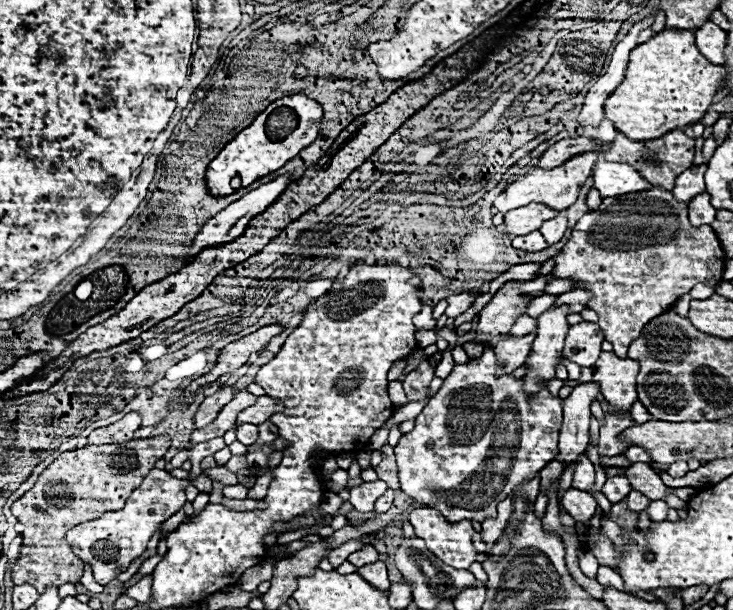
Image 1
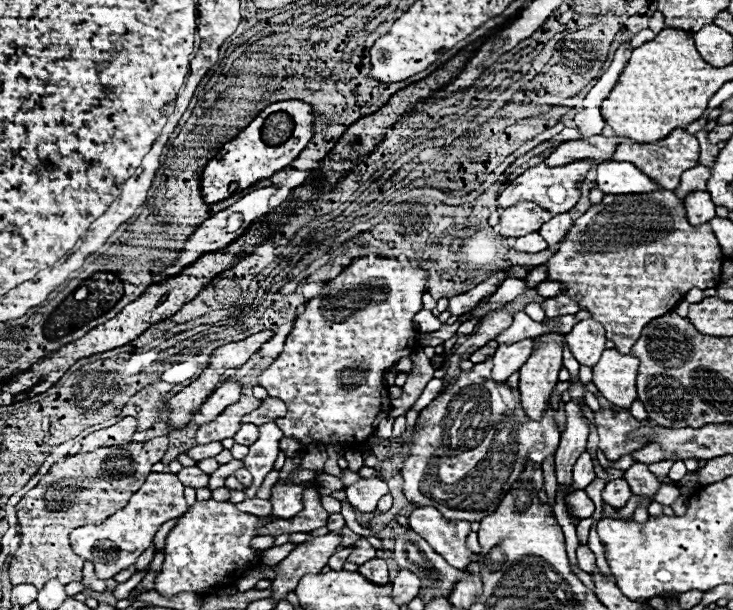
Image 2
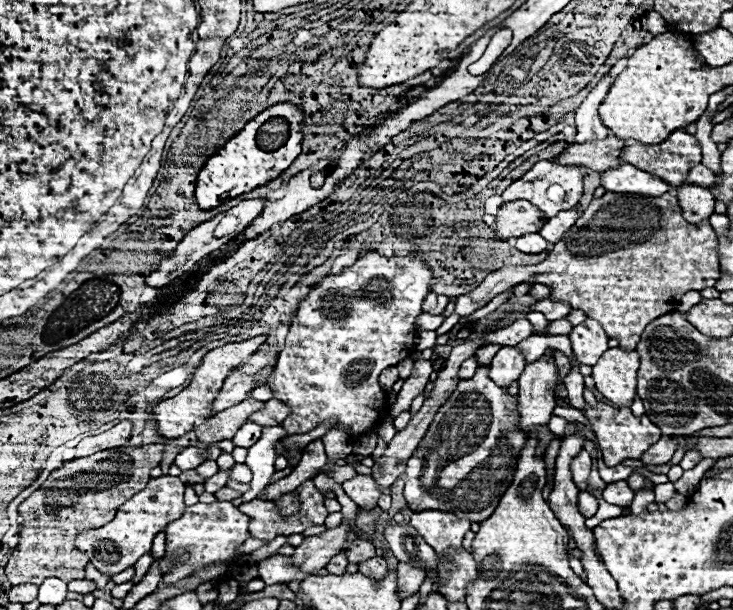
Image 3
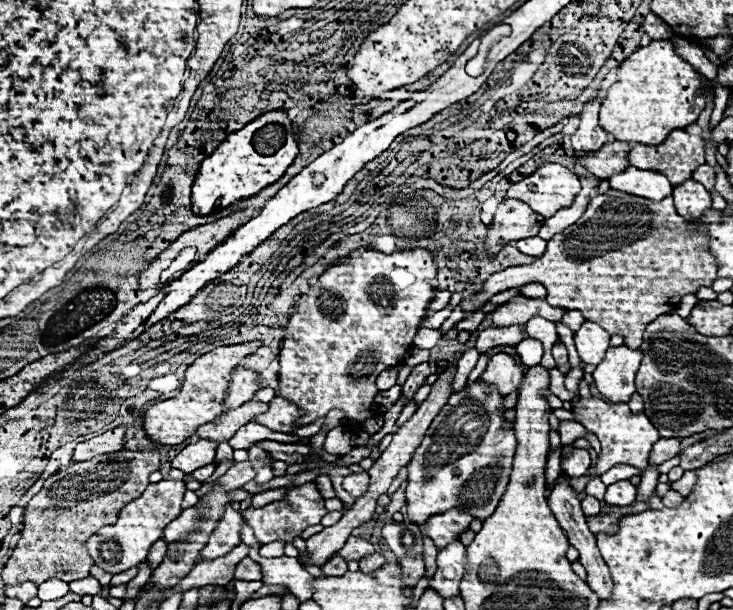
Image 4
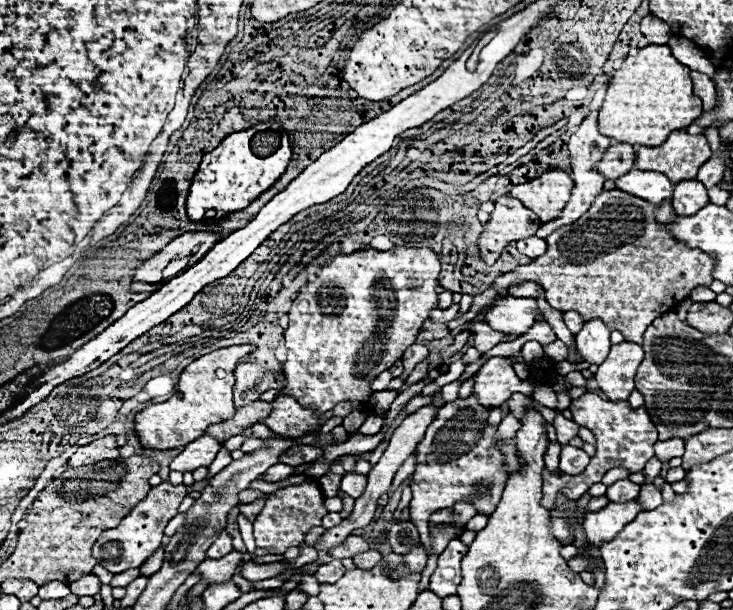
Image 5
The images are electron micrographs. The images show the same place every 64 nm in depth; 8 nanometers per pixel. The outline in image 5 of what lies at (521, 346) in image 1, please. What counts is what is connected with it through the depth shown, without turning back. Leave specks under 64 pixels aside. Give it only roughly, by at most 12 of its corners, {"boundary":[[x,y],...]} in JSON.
{"boundary":[[504,356],[476,374],[482,406],[500,406],[514,392],[530,394]]}

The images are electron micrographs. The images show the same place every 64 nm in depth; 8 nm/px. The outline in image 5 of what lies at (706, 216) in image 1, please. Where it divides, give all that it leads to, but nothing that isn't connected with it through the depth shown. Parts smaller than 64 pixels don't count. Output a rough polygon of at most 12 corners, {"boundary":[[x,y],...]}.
{"boundary":[[694,180],[674,186],[674,210],[692,216],[708,204],[708,190]]}

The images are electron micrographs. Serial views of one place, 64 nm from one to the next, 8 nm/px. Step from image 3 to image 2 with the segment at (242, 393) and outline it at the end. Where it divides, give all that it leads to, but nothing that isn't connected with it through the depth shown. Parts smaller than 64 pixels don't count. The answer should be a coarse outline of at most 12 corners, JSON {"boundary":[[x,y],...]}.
{"boundary":[[226,380],[206,398],[200,424],[214,420],[242,396],[240,382]]}

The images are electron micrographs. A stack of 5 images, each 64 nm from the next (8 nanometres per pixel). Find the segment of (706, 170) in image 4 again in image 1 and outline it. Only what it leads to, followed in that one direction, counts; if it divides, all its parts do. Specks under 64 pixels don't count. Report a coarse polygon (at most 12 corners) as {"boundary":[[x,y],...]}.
{"boundary":[[706,164],[688,168],[676,178],[672,194],[690,202],[706,192]]}

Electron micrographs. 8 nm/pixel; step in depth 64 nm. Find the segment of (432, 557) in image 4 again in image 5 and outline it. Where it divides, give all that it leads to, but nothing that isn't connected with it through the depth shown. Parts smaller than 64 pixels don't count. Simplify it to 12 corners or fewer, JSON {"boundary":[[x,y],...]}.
{"boundary":[[446,402],[416,448],[410,520],[490,516],[508,474],[490,408]]}

